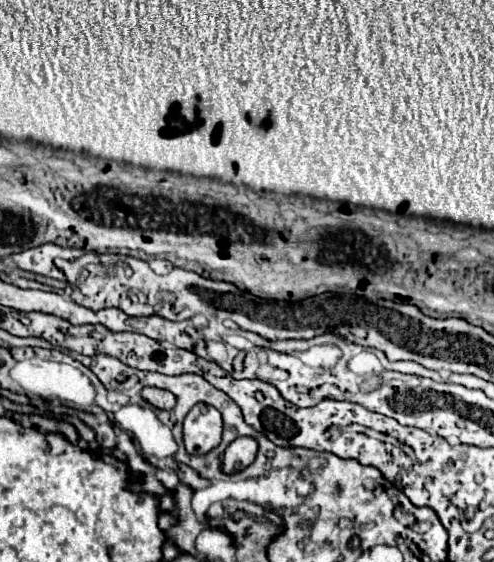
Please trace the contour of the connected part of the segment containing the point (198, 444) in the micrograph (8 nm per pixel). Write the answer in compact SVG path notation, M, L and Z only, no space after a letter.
M196 405L184 419L184 447L188 455L206 455L218 447L222 417L210 405Z

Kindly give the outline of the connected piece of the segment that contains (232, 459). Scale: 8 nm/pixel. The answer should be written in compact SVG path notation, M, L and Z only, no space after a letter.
M240 437L240 439L232 441L224 451L222 471L232 475L232 473L246 469L254 461L256 451L258 451L258 443L252 437Z

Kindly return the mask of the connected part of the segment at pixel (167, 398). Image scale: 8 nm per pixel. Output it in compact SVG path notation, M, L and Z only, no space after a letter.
M144 387L142 389L142 397L144 401L148 401L152 407L156 409L172 409L176 403L176 397L170 391L164 389L156 389L156 387Z

